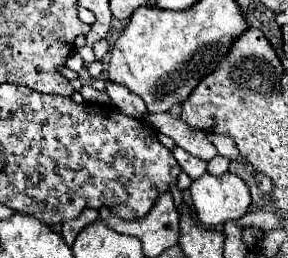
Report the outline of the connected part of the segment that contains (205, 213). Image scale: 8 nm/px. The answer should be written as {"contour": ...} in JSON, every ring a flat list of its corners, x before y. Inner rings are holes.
{"contour":[[231,172,223,174,221,178,203,174,189,186,189,192,195,216,203,226,239,220,243,214,247,214,251,204,247,184]]}

